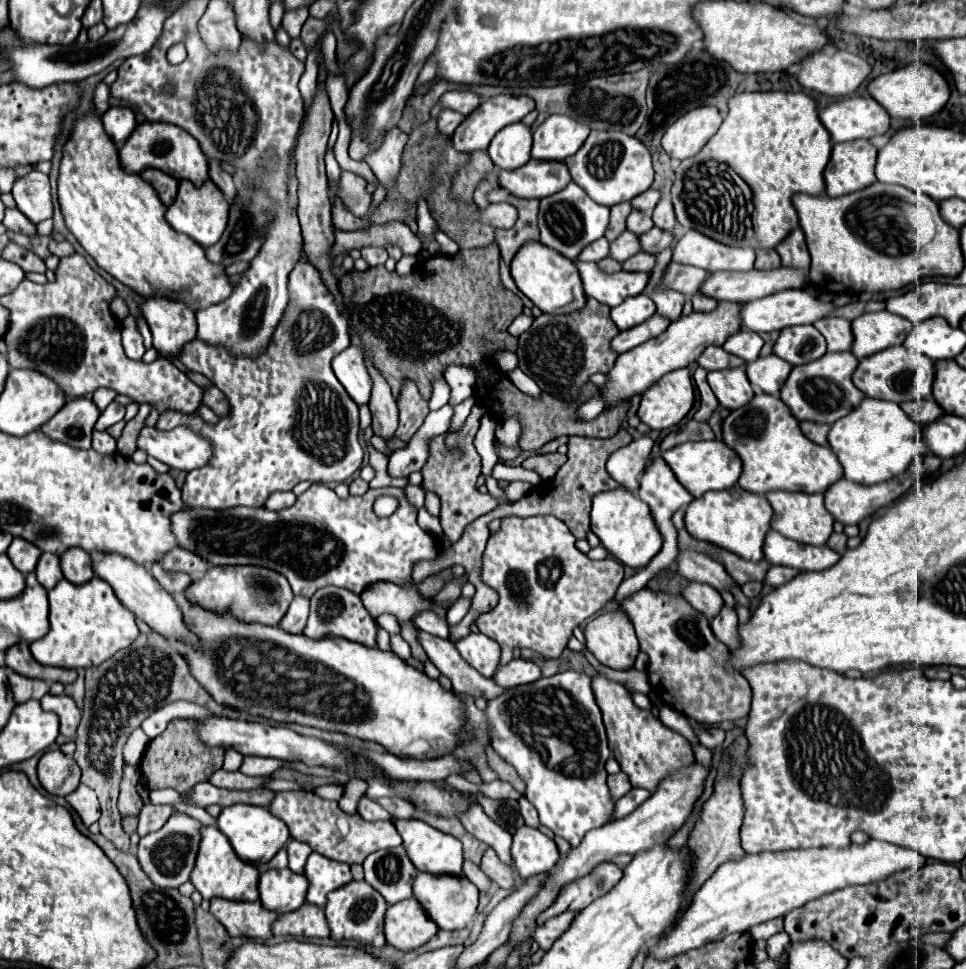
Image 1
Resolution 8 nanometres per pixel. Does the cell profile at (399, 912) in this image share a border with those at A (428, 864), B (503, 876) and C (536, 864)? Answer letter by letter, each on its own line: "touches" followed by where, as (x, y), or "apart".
A: apart
B: apart
C: apart

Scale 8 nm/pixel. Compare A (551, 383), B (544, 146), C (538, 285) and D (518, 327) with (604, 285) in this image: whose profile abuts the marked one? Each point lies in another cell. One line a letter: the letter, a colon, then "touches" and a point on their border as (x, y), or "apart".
A: touches (599, 301)
B: apart
C: touches (580, 278)
D: apart

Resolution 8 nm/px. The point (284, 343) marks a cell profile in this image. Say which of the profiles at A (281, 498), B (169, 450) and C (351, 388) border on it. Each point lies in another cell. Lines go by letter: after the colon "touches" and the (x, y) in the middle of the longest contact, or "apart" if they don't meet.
A: touches (276, 491)
B: touches (199, 434)
C: touches (339, 380)

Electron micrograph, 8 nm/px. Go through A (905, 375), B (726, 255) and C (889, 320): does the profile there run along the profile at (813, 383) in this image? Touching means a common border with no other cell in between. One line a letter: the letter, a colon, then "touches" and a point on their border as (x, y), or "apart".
A: touches (853, 381)
B: apart
C: touches (854, 355)

